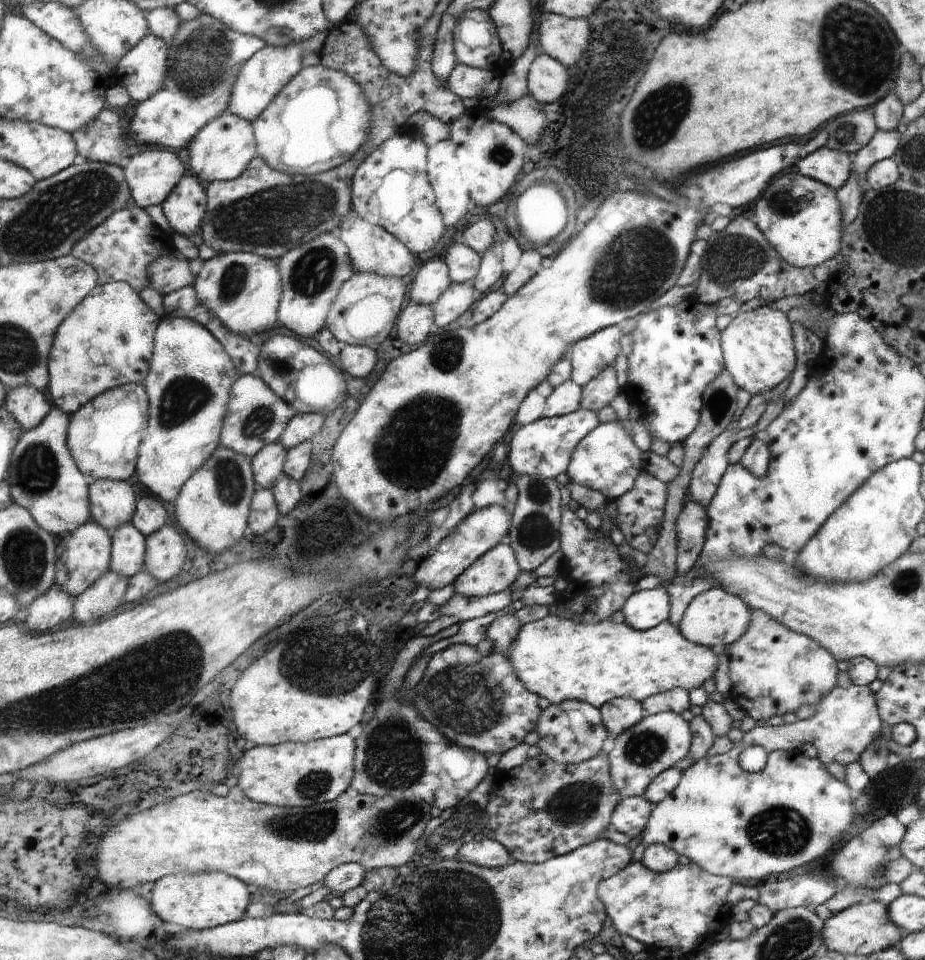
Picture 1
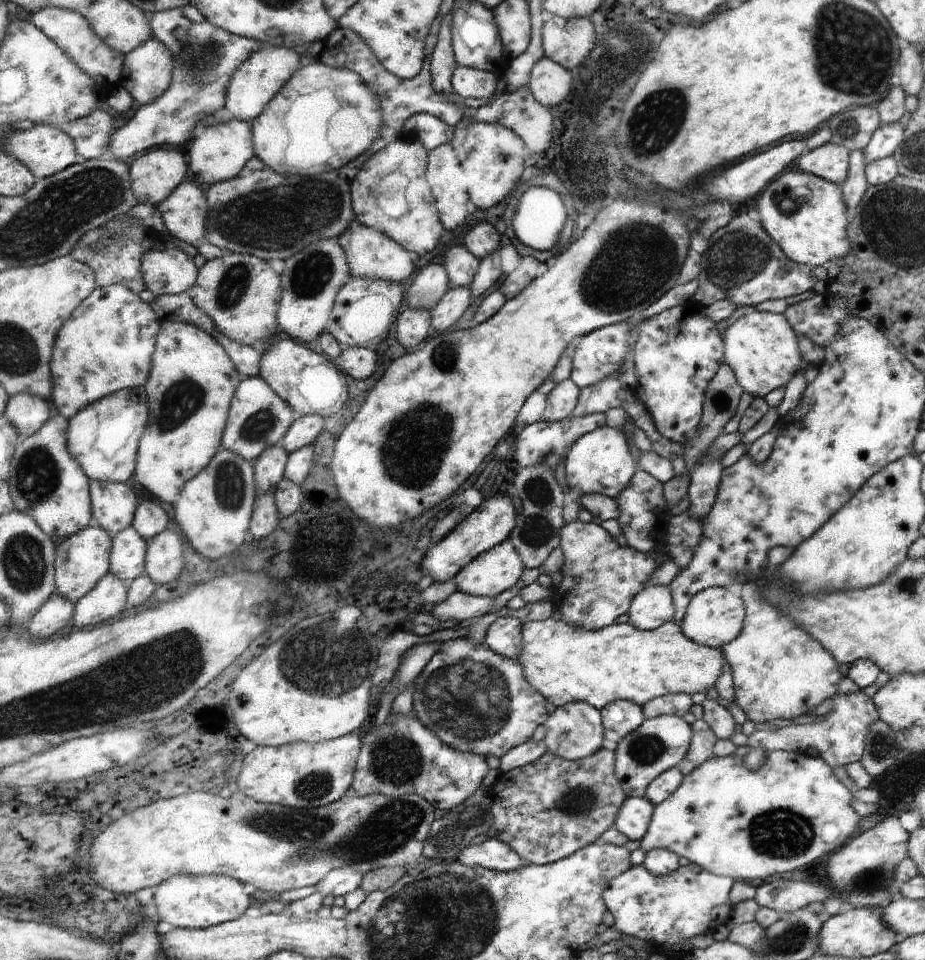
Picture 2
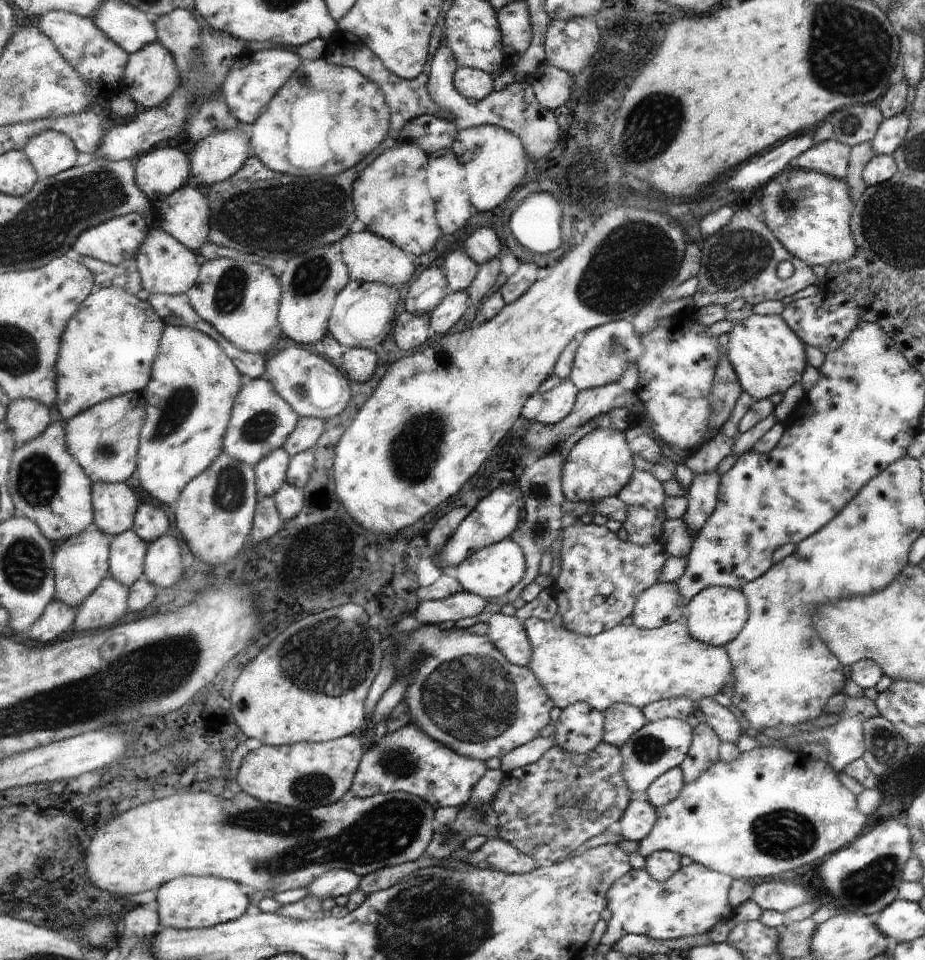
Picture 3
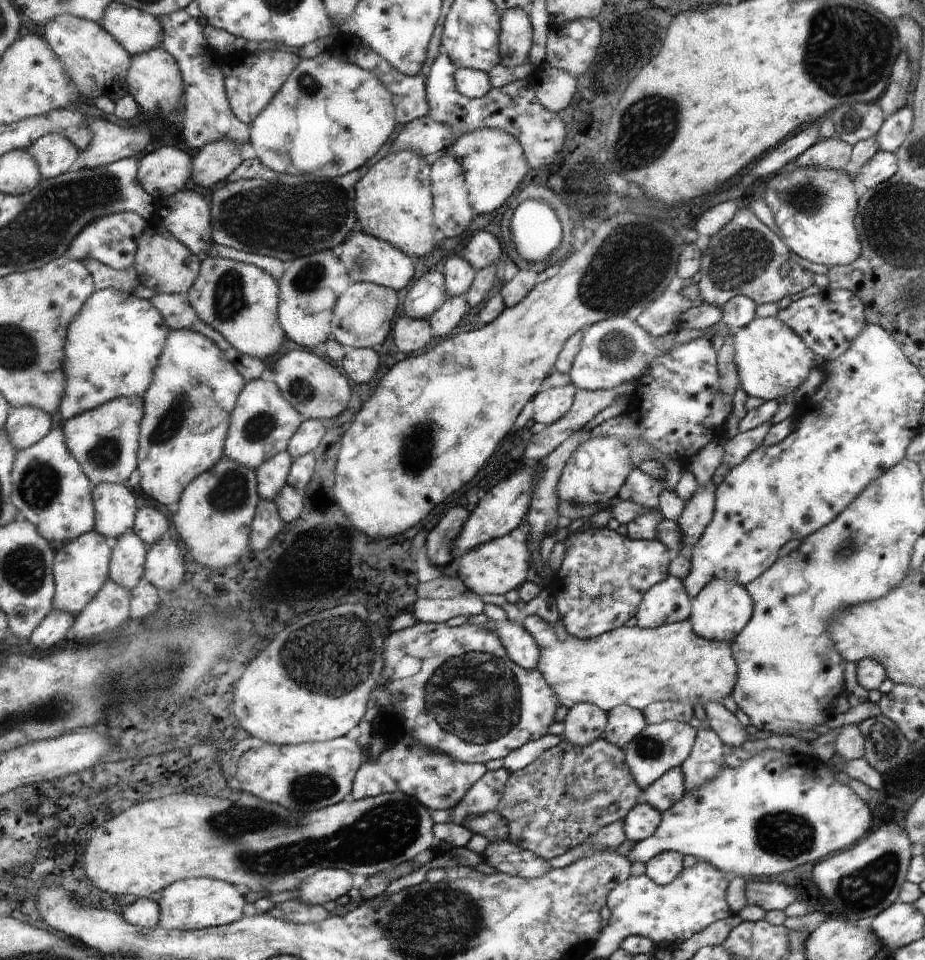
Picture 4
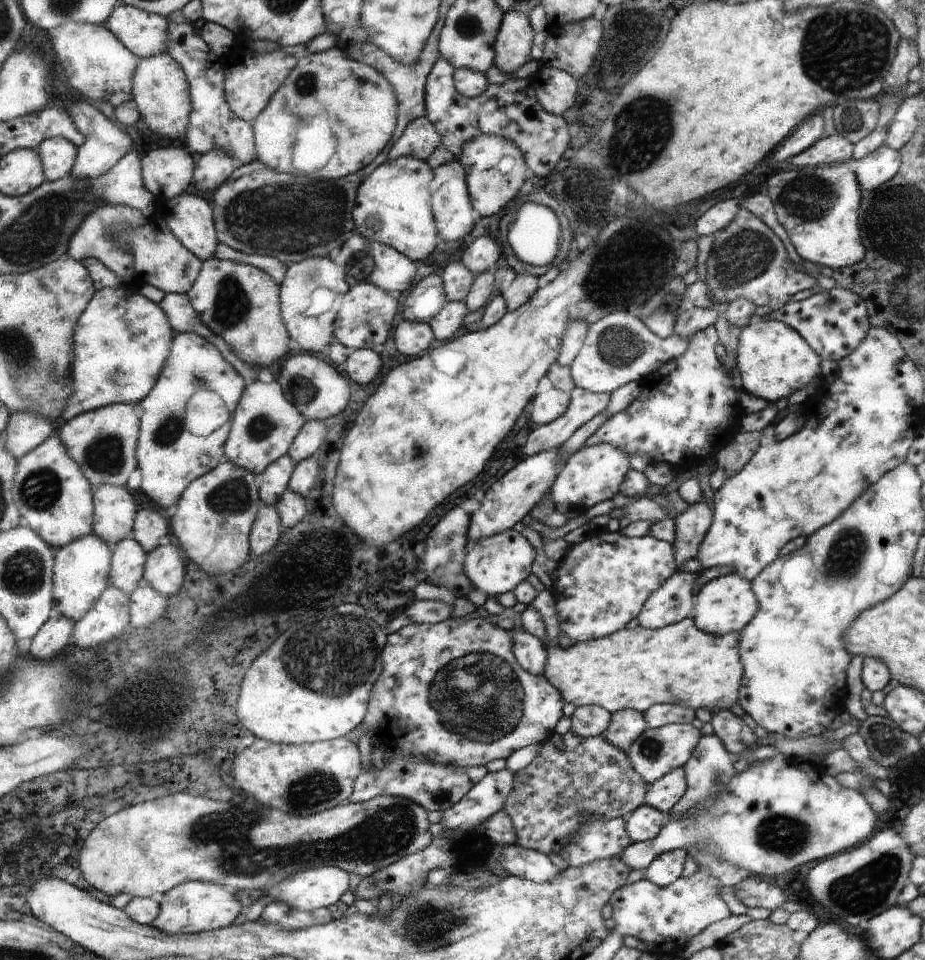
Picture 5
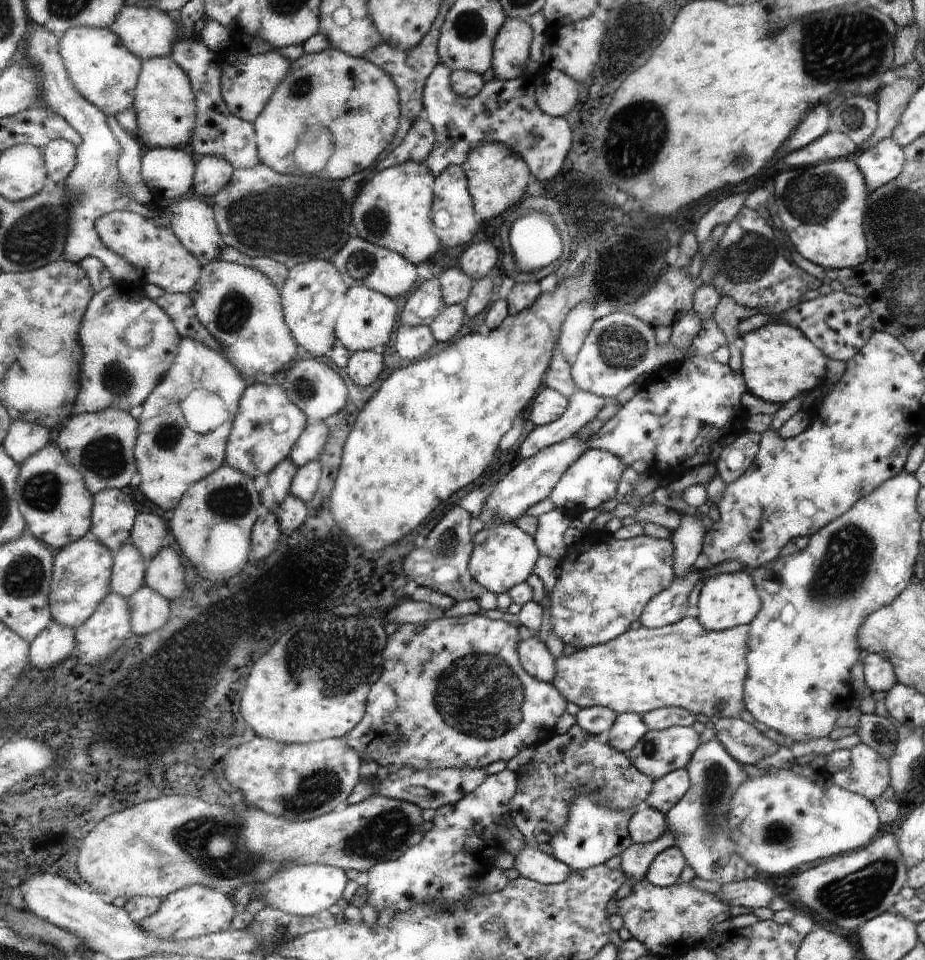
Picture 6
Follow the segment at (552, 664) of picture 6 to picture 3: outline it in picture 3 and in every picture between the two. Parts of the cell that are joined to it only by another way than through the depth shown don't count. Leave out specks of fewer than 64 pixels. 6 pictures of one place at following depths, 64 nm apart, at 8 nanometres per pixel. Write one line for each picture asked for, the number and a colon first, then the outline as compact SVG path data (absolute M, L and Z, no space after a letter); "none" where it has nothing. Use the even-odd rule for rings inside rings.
3: M503 612L493 614L487 624L487 636L493 642L493 646L497 646L505 654L505 658L509 658L511 664L529 668L533 660L533 646L525 632L525 624L521 624L515 616L505 616Z
4: M487 604L485 614L491 622L497 624L495 634L499 634L499 638L503 640L505 652L509 654L509 658L513 658L513 662L525 670L537 670L539 658L541 658L537 640L519 622L515 622L515 624L509 622L509 618L501 606Z
5: M511 630L513 636L513 654L517 662L521 662L521 668L531 672L531 674L545 674L547 662L549 662L549 652L545 650L543 642L533 636L517 630Z

